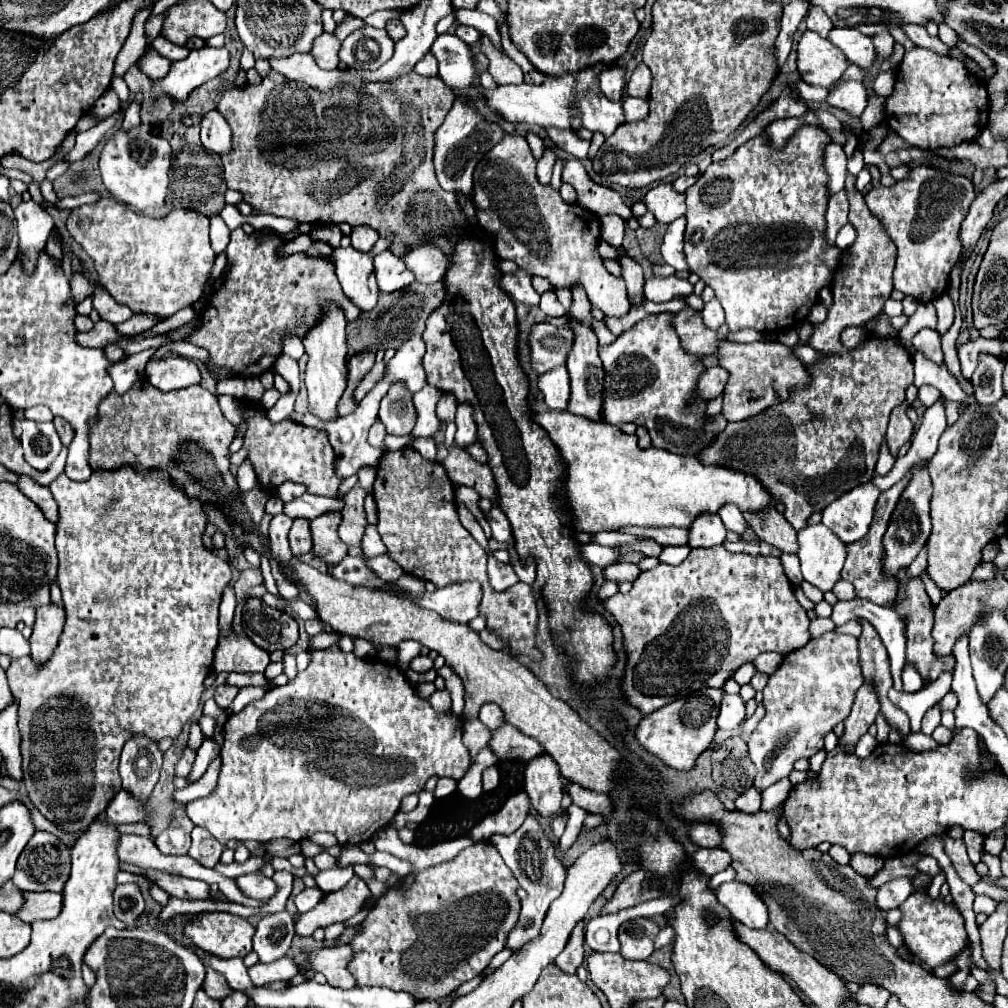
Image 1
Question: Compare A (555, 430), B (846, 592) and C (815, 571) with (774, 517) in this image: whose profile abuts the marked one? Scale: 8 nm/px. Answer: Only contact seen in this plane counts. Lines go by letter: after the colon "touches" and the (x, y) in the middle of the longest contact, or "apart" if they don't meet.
A: touches (759, 512)
B: apart
C: touches (797, 542)

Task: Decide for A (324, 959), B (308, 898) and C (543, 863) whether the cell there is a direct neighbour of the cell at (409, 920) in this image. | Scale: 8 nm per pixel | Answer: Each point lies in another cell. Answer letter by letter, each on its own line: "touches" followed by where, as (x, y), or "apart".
A: touches (349, 963)
B: apart
C: touches (505, 863)

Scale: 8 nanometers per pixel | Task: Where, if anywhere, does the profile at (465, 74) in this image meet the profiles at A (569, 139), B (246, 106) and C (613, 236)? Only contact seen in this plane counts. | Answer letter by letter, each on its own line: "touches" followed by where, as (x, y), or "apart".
A: apart
B: touches (444, 82)
C: apart

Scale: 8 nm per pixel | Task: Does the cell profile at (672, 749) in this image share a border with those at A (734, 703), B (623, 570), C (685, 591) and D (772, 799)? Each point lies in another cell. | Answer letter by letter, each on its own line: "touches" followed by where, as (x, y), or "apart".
A: touches (718, 711)
B: apart
C: touches (683, 697)
D: apart

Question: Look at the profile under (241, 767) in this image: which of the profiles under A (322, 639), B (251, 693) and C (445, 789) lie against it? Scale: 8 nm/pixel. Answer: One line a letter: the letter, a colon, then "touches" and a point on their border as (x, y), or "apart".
A: touches (322, 648)
B: touches (248, 704)
C: touches (449, 776)

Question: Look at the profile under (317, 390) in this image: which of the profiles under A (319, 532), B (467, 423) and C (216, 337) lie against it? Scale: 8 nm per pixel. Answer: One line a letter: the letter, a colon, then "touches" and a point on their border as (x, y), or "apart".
A: apart
B: apart
C: touches (323, 312)

